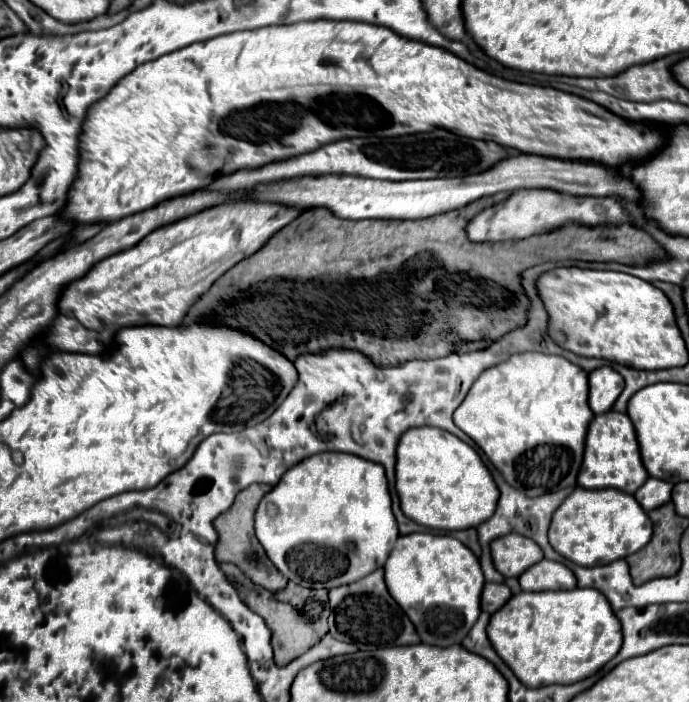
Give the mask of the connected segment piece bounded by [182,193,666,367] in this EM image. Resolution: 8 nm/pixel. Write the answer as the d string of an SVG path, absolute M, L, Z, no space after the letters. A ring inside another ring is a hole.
M494 193L490 197L480 197L478 201L472 201L470 205L464 205L462 209L454 209L450 213L440 213L428 219L360 219L360 221L344 221L336 215L332 215L328 209L324 207L314 207L314 209L306 209L296 221L292 221L290 225L286 225L282 231L278 231L258 253L250 255L248 259L240 261L238 265L234 265L230 271L226 271L226 275L222 275L210 291L206 291L206 295L202 295L192 307L190 307L190 315L184 317L182 325L190 325L190 323L216 323L216 325L224 325L236 331L242 331L246 335L256 337L258 341L262 341L264 345L272 347L274 351L282 353L286 359L294 361L298 355L304 353L322 353L326 349L350 349L350 351L358 351L364 357L368 357L374 365L378 367L394 367L394 365L402 365L406 361L412 359L434 359L434 357L446 357L452 353L454 341L458 341L458 337L462 341L478 341L478 339L494 339L498 341L500 337L504 337L506 333L520 329L522 325L526 325L526 317L528 317L528 307L530 307L530 299L526 297L524 289L522 289L522 273L534 265L546 263L546 261L614 261L614 263L624 263L624 265L648 265L652 259L660 259L666 257L666 251L660 247L660 243L656 243L654 237L650 237L644 229L638 227L630 227L630 225L600 225L600 227L586 227L586 225L576 225L576 223L568 223L564 227L560 227L558 231L540 235L540 237L528 237L526 241L506 241L506 243L472 243L466 233L464 227L468 223L470 217L474 217L478 211L482 211L484 207L502 201L506 197L506 193Z

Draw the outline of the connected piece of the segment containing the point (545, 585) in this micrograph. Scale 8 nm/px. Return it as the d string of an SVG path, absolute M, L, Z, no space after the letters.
M542 559L526 569L520 577L522 591L554 591L554 589L574 589L576 577L574 573L556 561Z

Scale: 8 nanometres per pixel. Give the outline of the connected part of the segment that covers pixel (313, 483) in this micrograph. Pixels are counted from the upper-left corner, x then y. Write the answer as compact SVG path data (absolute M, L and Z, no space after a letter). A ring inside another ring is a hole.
M316 453L290 467L256 509L256 537L278 571L302 587L334 589L384 567L398 537L384 467L350 453Z

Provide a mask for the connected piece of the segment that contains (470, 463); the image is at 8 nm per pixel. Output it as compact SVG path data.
M438 427L408 429L396 449L396 491L400 507L412 521L444 531L478 527L498 503L498 487L480 455L462 439Z

